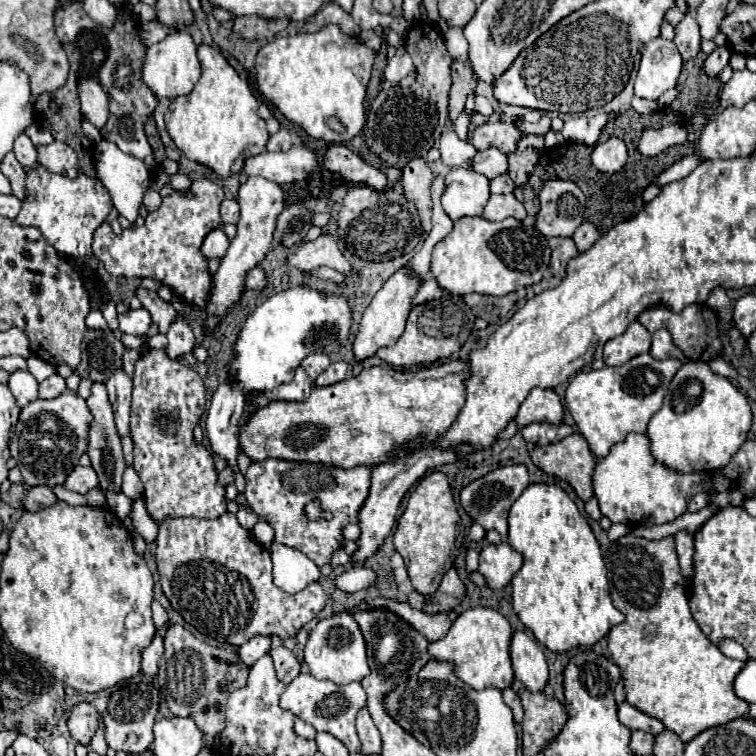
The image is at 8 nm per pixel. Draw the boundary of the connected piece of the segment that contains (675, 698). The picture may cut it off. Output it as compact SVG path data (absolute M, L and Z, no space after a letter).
M625 535L609 545L607 559L611 563L611 567L607 567L611 599L613 605L625 615L625 621L615 625L607 633L607 649L611 653L611 659L621 669L627 703L651 717L657 717L665 725L665 729L677 733L683 743L691 741L695 735L709 727L717 727L743 717L749 711L749 703L735 695L733 681L745 667L745 661L725 657L695 623L683 587L675 537L669 535L661 541L651 541L635 535Z

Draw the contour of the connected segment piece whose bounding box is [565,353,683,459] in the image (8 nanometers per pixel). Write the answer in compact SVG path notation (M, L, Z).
M643 353L643 355L637 355L633 357L629 363L621 365L621 367L603 367L601 371L579 371L573 381L569 383L567 387L567 395L565 395L565 401L567 401L567 409L569 413L573 415L577 427L579 427L579 433L587 439L591 451L601 459L607 455L607 451L615 445L615 443L621 443L629 433L645 433L647 431L647 423L651 419L651 415L655 411L659 411L661 407L661 401L663 401L663 395L665 391L669 389L669 383L673 379L673 375L679 371L683 363L679 359L665 359L665 361L657 361L653 359L649 353Z

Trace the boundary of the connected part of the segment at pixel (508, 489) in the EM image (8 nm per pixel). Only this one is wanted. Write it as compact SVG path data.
M509 465L509 467L499 467L479 479L475 479L473 483L469 483L467 487L461 489L459 493L459 503L461 507L467 511L467 515L479 523L485 531L499 531L501 537L507 537L507 513L511 509L511 503L523 493L523 489L529 485L529 473L525 465Z

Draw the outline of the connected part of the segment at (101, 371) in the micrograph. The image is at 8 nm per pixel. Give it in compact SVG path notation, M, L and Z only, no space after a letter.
M87 329L83 337L83 357L79 367L69 369L67 365L57 367L57 373L69 377L77 373L81 379L91 379L93 383L105 383L111 377L111 371L117 371L123 365L123 343L113 331L93 331Z

